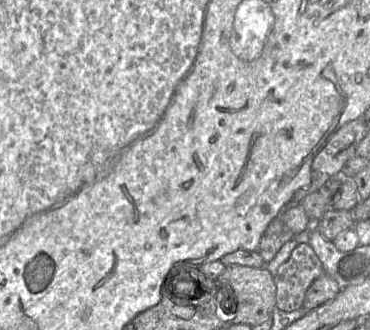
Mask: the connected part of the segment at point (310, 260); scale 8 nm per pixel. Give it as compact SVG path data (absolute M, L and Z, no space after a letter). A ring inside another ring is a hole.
M299 243L274 276L276 307L285 312L301 309L308 288L323 274L323 264L314 249L308 243Z

